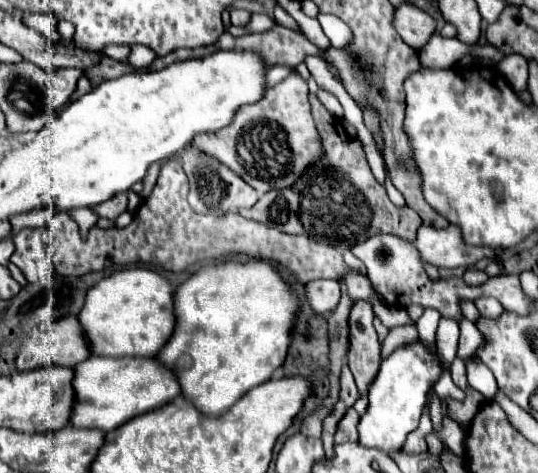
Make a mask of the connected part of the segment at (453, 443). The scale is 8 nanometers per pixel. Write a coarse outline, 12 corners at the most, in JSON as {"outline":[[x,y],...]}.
{"outline":[[443,418],[441,436],[457,454],[463,452],[461,430]]}

